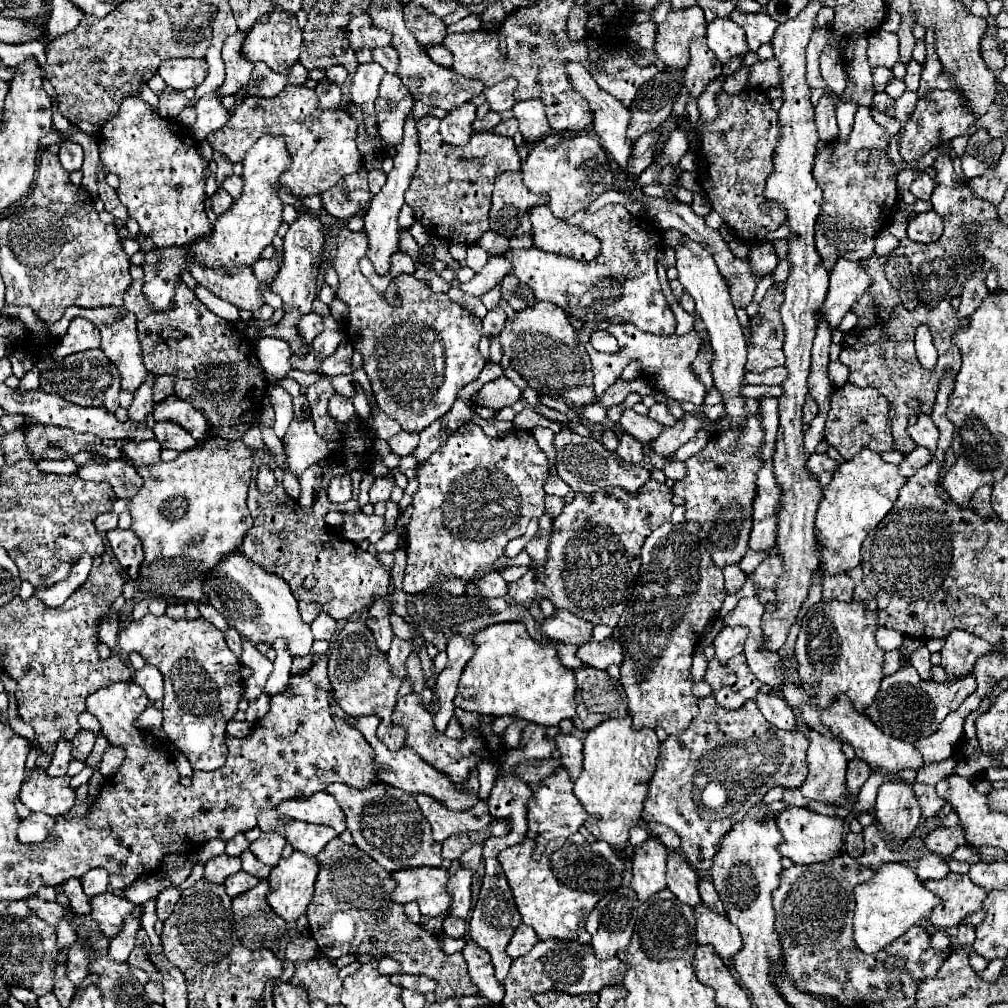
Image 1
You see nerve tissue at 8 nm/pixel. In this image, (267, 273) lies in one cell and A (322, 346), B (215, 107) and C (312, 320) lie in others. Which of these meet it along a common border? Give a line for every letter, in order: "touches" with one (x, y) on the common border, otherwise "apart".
A: apart
B: apart
C: apart

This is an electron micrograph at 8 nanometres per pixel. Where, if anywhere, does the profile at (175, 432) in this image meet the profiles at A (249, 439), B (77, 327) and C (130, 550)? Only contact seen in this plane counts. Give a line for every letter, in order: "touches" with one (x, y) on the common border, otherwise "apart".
A: apart
B: apart
C: apart

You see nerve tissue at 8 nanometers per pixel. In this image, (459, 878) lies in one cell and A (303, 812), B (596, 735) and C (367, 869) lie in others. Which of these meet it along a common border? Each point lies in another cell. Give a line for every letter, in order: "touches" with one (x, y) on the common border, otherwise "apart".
A: apart
B: apart
C: apart

